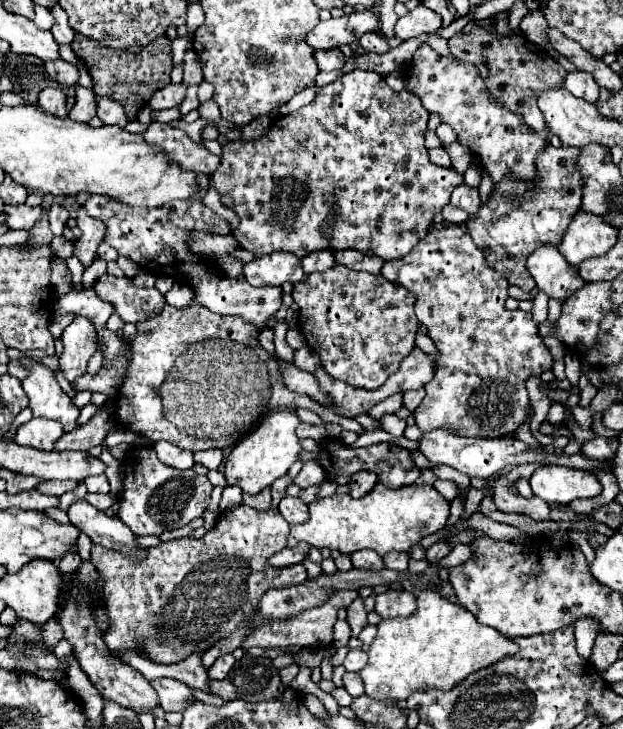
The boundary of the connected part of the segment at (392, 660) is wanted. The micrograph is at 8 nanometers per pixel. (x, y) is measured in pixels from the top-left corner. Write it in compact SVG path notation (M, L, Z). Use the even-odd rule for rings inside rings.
M436 591L418 595L418 609L410 617L382 619L368 651L368 663L358 675L364 681L366 695L378 701L406 699L410 693L430 687L450 689L452 683L468 677L476 669L496 663L500 657L514 655L518 645L500 631L480 625L464 607L450 603Z

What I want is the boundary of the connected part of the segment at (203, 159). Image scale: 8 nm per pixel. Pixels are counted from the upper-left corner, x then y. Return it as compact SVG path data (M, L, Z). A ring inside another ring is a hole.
M150 123L150 127L144 133L144 139L152 147L160 147L168 161L178 165L186 171L200 171L206 175L212 175L218 165L220 157L210 153L202 143L194 143L184 131L174 129L164 123Z

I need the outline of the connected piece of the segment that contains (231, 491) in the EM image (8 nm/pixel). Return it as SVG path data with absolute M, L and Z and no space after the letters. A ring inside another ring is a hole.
M226 486L219 507L221 511L232 509L242 503L243 491L238 486Z

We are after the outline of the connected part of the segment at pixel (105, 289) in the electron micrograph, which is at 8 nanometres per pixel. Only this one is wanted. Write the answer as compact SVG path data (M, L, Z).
M102 275L92 289L104 301L110 301L116 313L126 323L138 323L156 315L164 305L164 297L158 289L140 289L128 277Z

